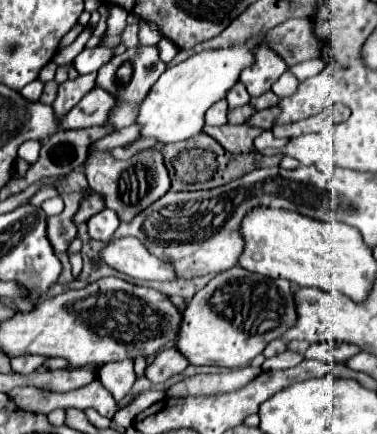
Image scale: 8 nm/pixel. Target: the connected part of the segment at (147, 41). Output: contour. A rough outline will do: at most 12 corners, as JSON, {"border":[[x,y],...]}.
{"border":[[139,21],[139,43],[157,45],[163,35],[155,23]]}

